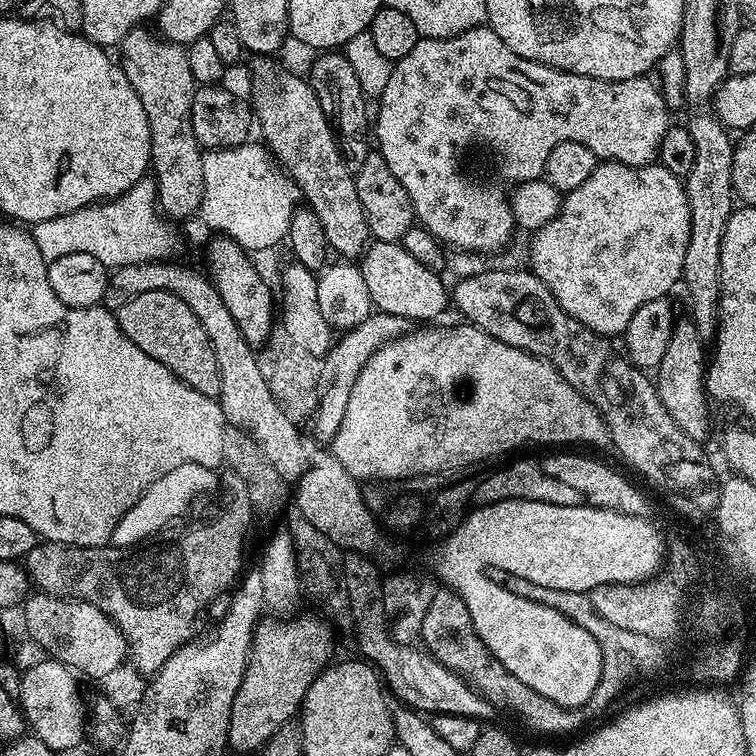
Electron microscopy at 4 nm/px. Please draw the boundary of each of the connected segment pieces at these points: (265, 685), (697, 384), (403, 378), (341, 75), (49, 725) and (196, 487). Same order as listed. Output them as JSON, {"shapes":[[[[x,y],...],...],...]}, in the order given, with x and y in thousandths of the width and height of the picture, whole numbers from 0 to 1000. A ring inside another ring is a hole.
{"shapes":[[[[418,815],[349,817],[333,840],[333,868],[320,907],[307,930],[302,989],[336,997],[396,943],[402,921],[435,877],[439,836]]],[[[899,421],[893,425],[881,466],[865,488],[865,507],[870,526],[876,526],[876,537],[886,542],[886,553],[897,558],[911,579],[931,585],[942,566],[942,556],[937,552],[939,525],[934,512],[934,452],[923,442],[915,422]]],[[[608,426],[604,434],[577,434],[582,431],[556,431],[552,437],[541,437],[534,444],[516,455],[507,455],[493,468],[489,479],[479,484],[479,495],[474,495],[474,505],[468,505],[468,516],[463,521],[463,537],[458,537],[455,565],[447,569],[442,583],[444,604],[458,616],[463,628],[478,638],[491,635],[534,635],[541,630],[566,628],[570,624],[597,626],[597,619],[619,619],[644,603],[661,603],[676,593],[688,593],[705,582],[709,587],[735,587],[730,590],[772,590],[767,587],[794,587],[804,582],[804,566],[799,561],[794,544],[774,524],[751,509],[731,481],[725,481],[713,471],[702,471],[698,466],[685,463],[680,458],[669,458],[669,452],[659,452],[648,442],[618,426]]],[[[429,66],[413,85],[413,97],[406,97],[405,104],[419,124],[421,135],[426,146],[438,159],[439,171],[443,175],[446,193],[458,220],[468,230],[484,220],[484,209],[493,200],[495,190],[489,184],[489,143],[484,124],[474,108],[474,98],[463,87],[463,82],[455,75],[454,67]]],[[[53,870],[49,878],[42,878],[28,888],[29,918],[25,923],[26,938],[32,942],[41,972],[56,976],[61,987],[66,987],[77,997],[85,997],[89,989],[95,989],[106,978],[114,974],[114,931],[106,927],[106,905],[102,890],[89,884],[82,876],[67,870]]],[[[238,612],[230,622],[222,623],[192,648],[183,664],[161,683],[151,698],[147,721],[155,725],[171,725],[200,713],[206,705],[217,702],[234,692],[265,657],[284,652],[290,646],[290,626],[266,612]]]]}

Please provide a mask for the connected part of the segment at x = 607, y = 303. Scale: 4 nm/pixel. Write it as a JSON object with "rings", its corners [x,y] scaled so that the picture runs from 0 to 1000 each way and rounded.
{"rings":[[[802,212],[790,216],[786,230],[780,230],[780,235],[775,235],[775,241],[770,241],[770,246],[765,246],[749,255],[741,266],[739,283],[728,294],[722,294],[722,299],[713,302],[702,313],[704,329],[698,333],[700,341],[704,343],[701,358],[724,378],[728,389],[733,389],[738,405],[743,405],[743,410],[749,410],[749,415],[754,415],[754,421],[765,421],[765,426],[770,426],[770,431],[786,437],[794,444],[815,447],[824,442],[833,426],[833,421],[837,421],[839,415],[854,399],[860,399],[861,396],[882,393],[888,388],[888,381],[893,376],[896,380],[901,374],[905,364],[905,348],[907,347],[907,325],[913,320],[914,303],[913,272],[910,271],[910,259],[905,254],[905,241],[901,234],[886,230],[886,225],[881,225],[870,214],[852,217],[847,222],[840,222],[816,212]]]}

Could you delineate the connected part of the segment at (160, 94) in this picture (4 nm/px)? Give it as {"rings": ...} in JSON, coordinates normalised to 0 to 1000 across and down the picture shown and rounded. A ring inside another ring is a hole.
{"rings":[[[181,34],[169,41],[167,50],[160,53],[156,60],[156,67],[159,67],[156,83],[163,90],[167,103],[172,103],[172,114],[177,114],[177,124],[183,124],[183,130],[188,130],[188,140],[193,146],[193,156],[198,161],[198,177],[201,179],[198,228],[206,241],[209,274],[218,287],[239,294],[238,291],[246,290],[247,286],[258,287],[263,282],[265,269],[269,265],[267,214],[270,201],[257,177],[254,165],[254,136],[262,112],[257,98],[251,98],[247,62],[233,58],[229,53],[220,53],[200,36],[197,37],[196,34]]]}

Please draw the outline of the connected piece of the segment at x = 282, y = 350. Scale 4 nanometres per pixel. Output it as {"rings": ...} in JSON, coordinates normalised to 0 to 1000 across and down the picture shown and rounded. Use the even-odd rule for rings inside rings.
{"rings":[[[376,407],[372,409],[357,447],[339,466],[339,478],[341,479],[341,489],[347,500],[351,500],[357,519],[362,521],[368,537],[372,538],[378,553],[384,553],[385,557],[394,561],[401,556],[405,558],[417,552],[421,537],[419,508],[429,476],[423,471],[415,471],[407,460],[402,460],[399,455],[394,455],[386,447],[386,442],[381,437],[381,415],[384,413]]]}

